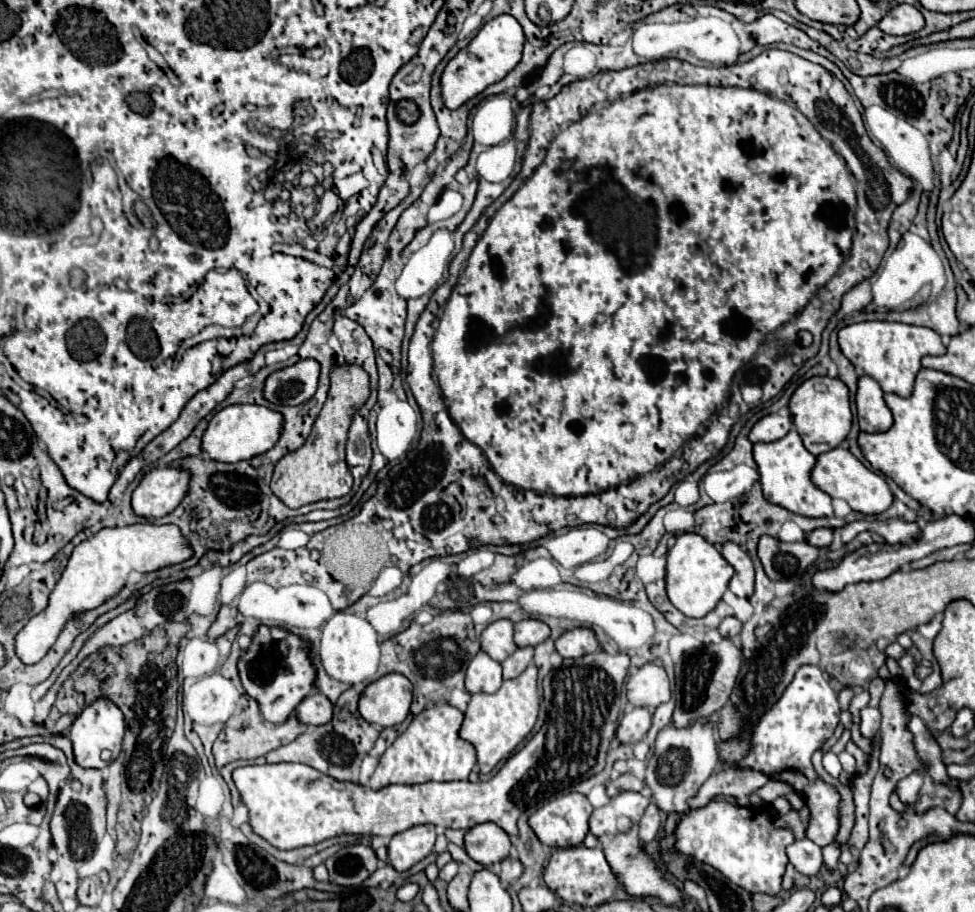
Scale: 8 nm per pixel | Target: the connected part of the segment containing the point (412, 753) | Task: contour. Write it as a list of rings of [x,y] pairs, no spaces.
[[[451,704],[431,706],[417,714],[409,728],[381,756],[381,762],[369,780],[369,788],[379,790],[389,784],[421,784],[429,780],[467,780],[477,764],[477,752],[459,736],[463,718],[465,714]]]

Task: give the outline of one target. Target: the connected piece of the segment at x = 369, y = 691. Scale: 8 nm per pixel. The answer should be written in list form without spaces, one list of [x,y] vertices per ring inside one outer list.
[[[391,672],[371,682],[359,700],[361,716],[379,726],[401,724],[409,714],[413,684],[403,674]]]

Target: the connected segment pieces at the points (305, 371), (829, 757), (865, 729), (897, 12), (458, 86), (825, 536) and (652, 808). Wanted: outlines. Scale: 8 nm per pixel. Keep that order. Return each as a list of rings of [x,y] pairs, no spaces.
[[[307,358],[289,368],[269,374],[269,378],[265,380],[263,396],[273,404],[299,406],[315,394],[317,378],[319,378],[319,364]]]
[[[827,752],[827,754],[823,756],[823,766],[825,766],[825,770],[827,770],[833,778],[839,778],[839,774],[841,774],[841,762],[839,762],[837,754]]]
[[[863,708],[861,710],[861,734],[873,738],[881,726],[881,712],[879,708]]]
[[[897,4],[879,20],[879,30],[891,36],[905,36],[921,30],[925,24],[921,12],[911,4]]]
[[[501,14],[501,16],[493,18],[493,20],[489,20],[477,32],[477,36],[469,42],[471,52],[461,50],[445,66],[445,70],[441,74],[441,96],[443,96],[445,106],[455,110],[461,104],[465,104],[469,98],[483,92],[487,86],[503,80],[507,76],[507,72],[511,72],[517,66],[517,62],[521,60],[523,42],[525,42],[523,28],[511,14]]]
[[[817,528],[811,532],[811,536],[807,538],[807,542],[811,546],[829,546],[833,540],[833,530],[831,528]]]
[[[651,802],[639,822],[639,840],[645,844],[645,842],[651,842],[657,832],[661,828],[661,810]]]

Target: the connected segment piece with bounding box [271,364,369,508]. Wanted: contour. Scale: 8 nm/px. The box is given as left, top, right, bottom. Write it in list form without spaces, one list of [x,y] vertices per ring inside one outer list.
[[[341,364],[331,372],[331,388],[329,396],[323,404],[321,414],[317,416],[313,430],[307,442],[283,456],[273,472],[271,490],[279,496],[289,508],[299,508],[309,502],[325,500],[325,498],[341,498],[353,486],[353,476],[349,472],[345,460],[345,442],[351,420],[355,412],[367,402],[369,398],[369,374],[357,364]]]

